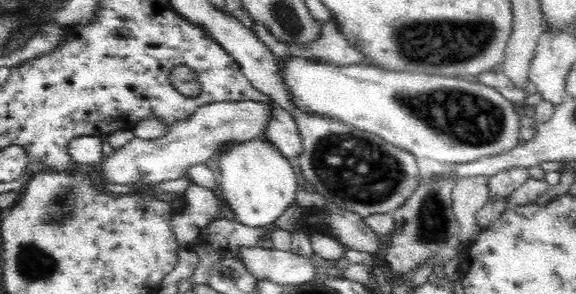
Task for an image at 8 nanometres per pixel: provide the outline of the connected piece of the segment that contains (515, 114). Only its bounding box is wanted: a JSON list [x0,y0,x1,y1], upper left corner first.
[278,55,527,175]

